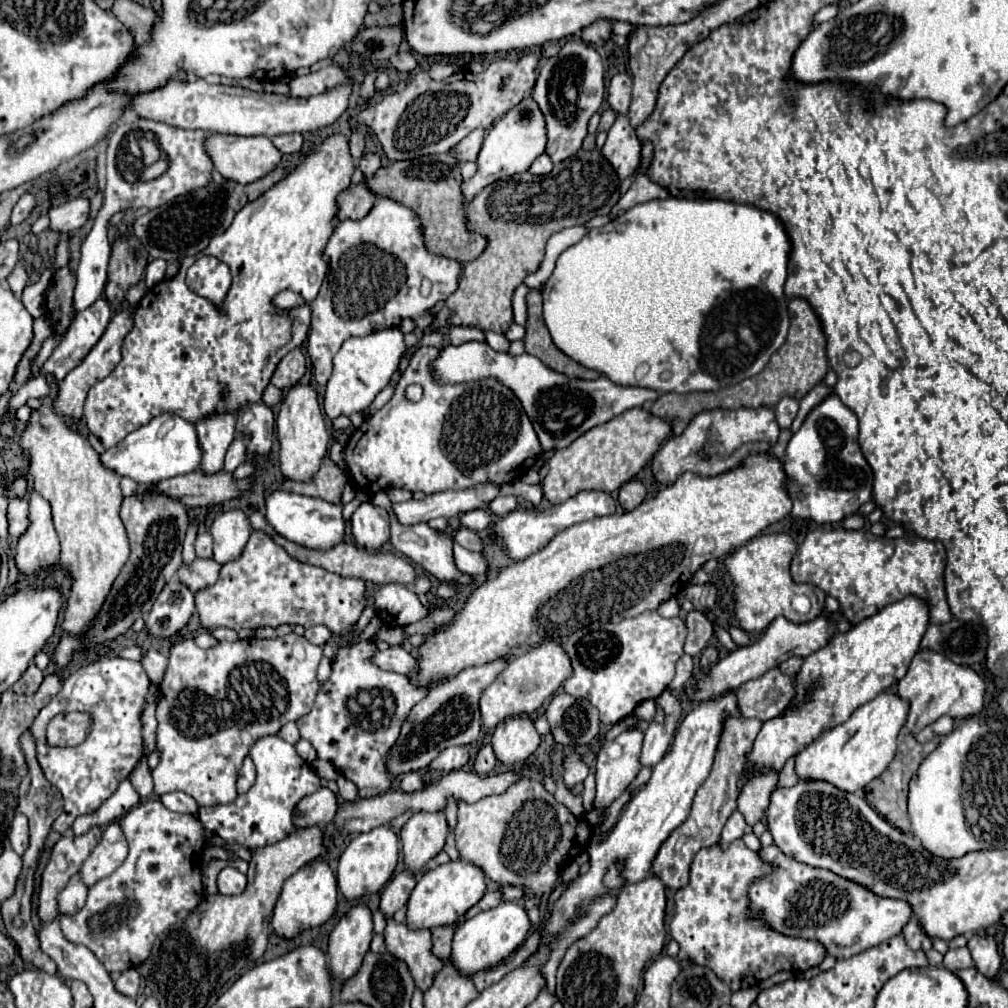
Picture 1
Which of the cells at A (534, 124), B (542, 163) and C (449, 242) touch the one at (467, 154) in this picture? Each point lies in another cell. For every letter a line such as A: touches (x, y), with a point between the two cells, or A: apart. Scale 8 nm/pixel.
A: touches (481, 146)
B: apart
C: touches (455, 157)

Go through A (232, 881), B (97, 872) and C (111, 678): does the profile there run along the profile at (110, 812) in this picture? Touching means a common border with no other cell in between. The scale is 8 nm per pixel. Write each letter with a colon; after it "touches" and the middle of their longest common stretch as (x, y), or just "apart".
A: apart
B: touches (109, 823)
C: touches (99, 805)

